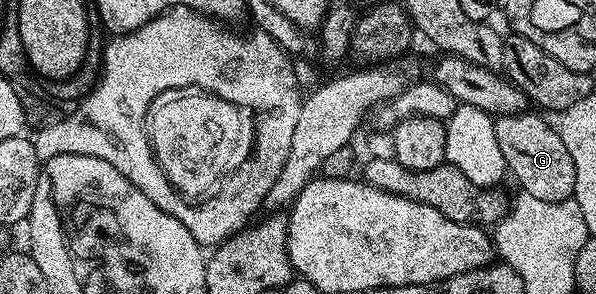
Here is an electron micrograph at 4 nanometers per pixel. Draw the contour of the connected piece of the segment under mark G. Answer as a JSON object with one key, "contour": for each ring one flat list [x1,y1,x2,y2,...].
{"contour":[[526,113,523,115,502,115,494,118,495,141,499,141,499,149,503,149,505,165,510,176,517,178,517,187,531,193,531,197,539,197,539,201,563,201,573,198,575,189,575,165,571,161,571,153,567,153,567,145,563,145,563,137,556,126,553,127,545,119]]}

